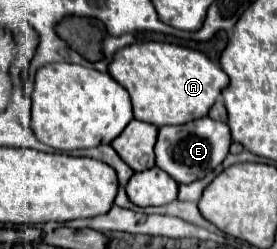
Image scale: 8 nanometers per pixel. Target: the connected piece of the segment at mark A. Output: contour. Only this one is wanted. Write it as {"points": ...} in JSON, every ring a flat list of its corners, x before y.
{"points":[[142,42,118,50,108,72,130,92,134,118,154,126,186,124,204,118,230,82,219,63,206,54,164,42]]}

